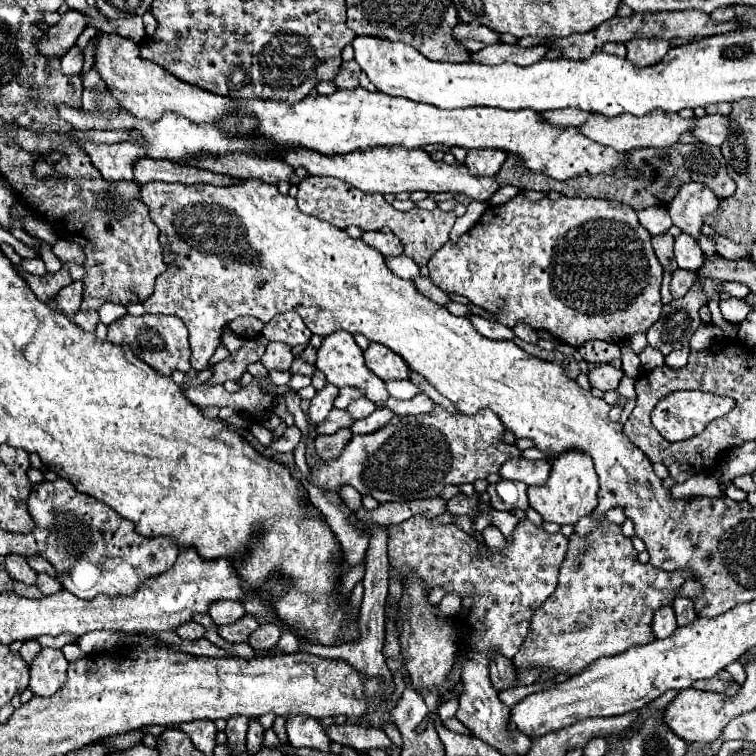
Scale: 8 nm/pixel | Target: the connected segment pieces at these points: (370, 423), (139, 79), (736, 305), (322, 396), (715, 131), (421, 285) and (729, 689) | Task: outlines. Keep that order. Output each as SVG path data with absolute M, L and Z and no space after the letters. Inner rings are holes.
M386 406L384 408L376 408L368 418L362 418L362 420L354 420L352 424L352 432L354 434L370 434L370 432L376 432L380 430L382 426L386 426L390 420L392 420L392 410L388 410Z
M96 34L94 36L94 68L98 70L100 78L104 78L112 98L120 102L120 108L132 112L136 118L146 118L156 122L164 110L178 112L192 122L220 122L226 132L238 130L242 134L250 134L256 130L256 122L252 118L236 120L232 118L232 110L228 106L228 98L212 94L208 90L188 86L186 82L178 80L162 66L140 58L138 44L130 38L122 38L118 34Z
M726 298L726 300L720 300L720 310L722 310L722 316L732 322L732 324L740 324L746 314L750 312L748 304L740 298Z
M326 384L322 390L316 392L316 396L312 398L310 410L308 410L308 416L314 424L320 424L322 418L332 410L332 402L336 396L338 396L338 388L332 384Z
M702 116L694 118L696 130L692 130L694 138L698 142L710 144L710 146L720 146L724 136L728 134L728 116Z
M416 276L416 278L412 278L412 282L414 282L416 290L420 294L424 294L428 300L432 300L436 304L446 304L448 302L448 294L442 292L428 276Z
M720 672L716 674L714 678L708 678L704 682L694 682L692 684L694 688L698 690L708 690L708 692L720 692L720 694L726 694L726 696L736 696L740 692L740 684L728 674L728 672Z

